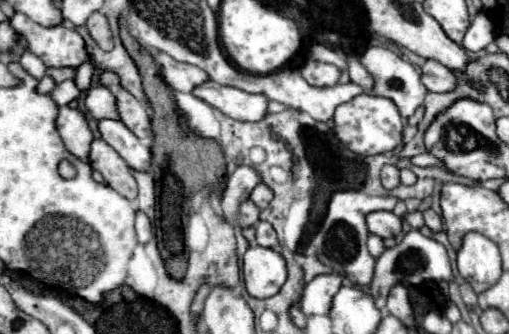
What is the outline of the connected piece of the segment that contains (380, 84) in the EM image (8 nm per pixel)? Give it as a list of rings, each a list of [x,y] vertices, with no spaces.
[[[366,45],[364,51],[358,55],[358,59],[374,79],[370,95],[378,95],[378,97],[386,97],[386,99],[394,101],[394,105],[398,107],[398,111],[404,119],[408,119],[422,105],[422,95],[426,95],[426,87],[422,87],[422,83],[420,83],[420,73],[416,71],[416,67],[412,67],[400,55],[396,55],[394,51],[390,51],[386,47]]]

